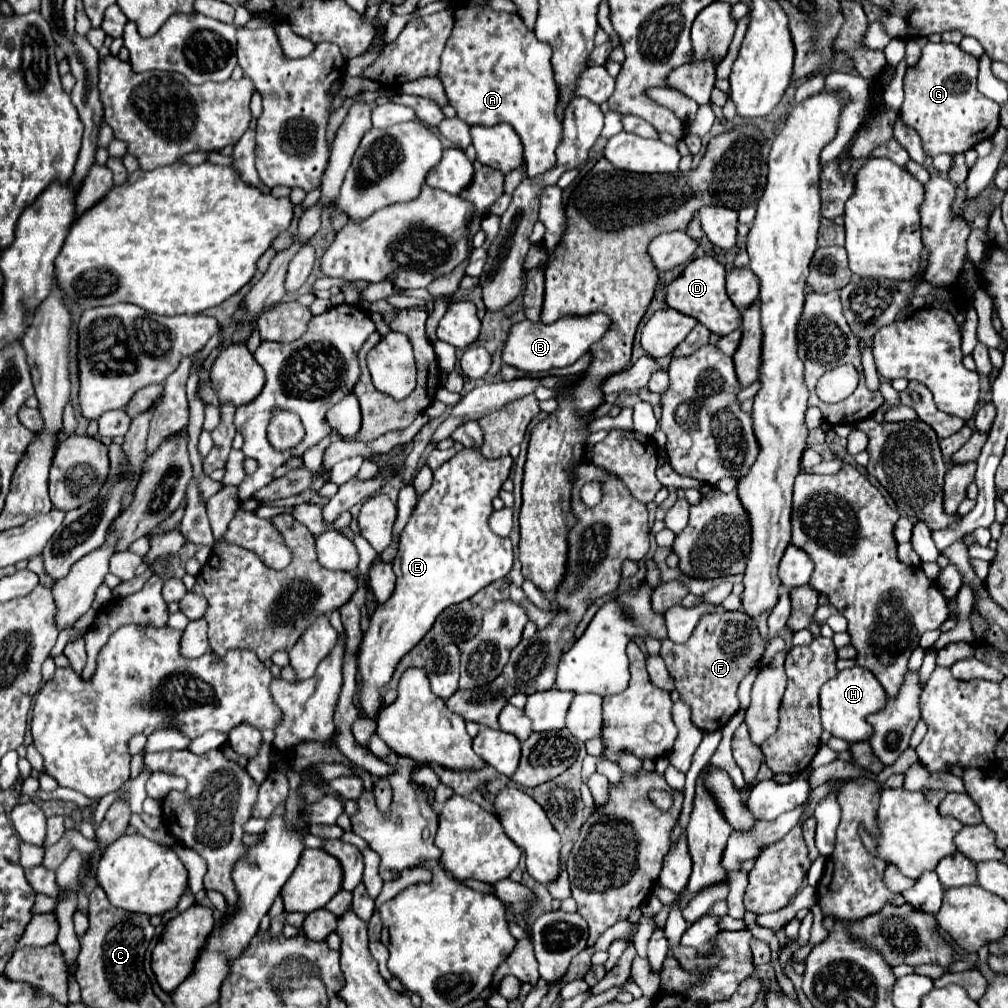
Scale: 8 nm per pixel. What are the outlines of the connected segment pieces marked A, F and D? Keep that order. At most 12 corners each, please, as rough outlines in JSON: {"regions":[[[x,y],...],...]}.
{"regions":[[[453,9],[437,75],[467,125],[557,163],[559,87],[517,13]],[[745,611],[703,615],[661,657],[691,721],[719,731],[765,651]],[[693,259],[667,287],[667,305],[715,335],[741,327],[725,267]]]}

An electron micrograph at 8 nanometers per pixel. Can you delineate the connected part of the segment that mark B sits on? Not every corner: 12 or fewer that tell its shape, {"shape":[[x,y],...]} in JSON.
{"shape":[[601,313],[523,319],[503,363],[529,373],[575,363],[609,329]]}

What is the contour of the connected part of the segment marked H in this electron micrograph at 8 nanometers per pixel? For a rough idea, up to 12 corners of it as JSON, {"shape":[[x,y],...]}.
{"shape":[[865,667],[821,687],[821,725],[849,743],[867,741],[869,713],[887,693]]}

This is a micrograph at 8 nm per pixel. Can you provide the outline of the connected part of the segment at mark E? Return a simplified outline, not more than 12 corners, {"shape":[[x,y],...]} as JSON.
{"shape":[[513,459],[433,471],[361,643],[361,715],[437,615],[505,577],[493,513]]}

